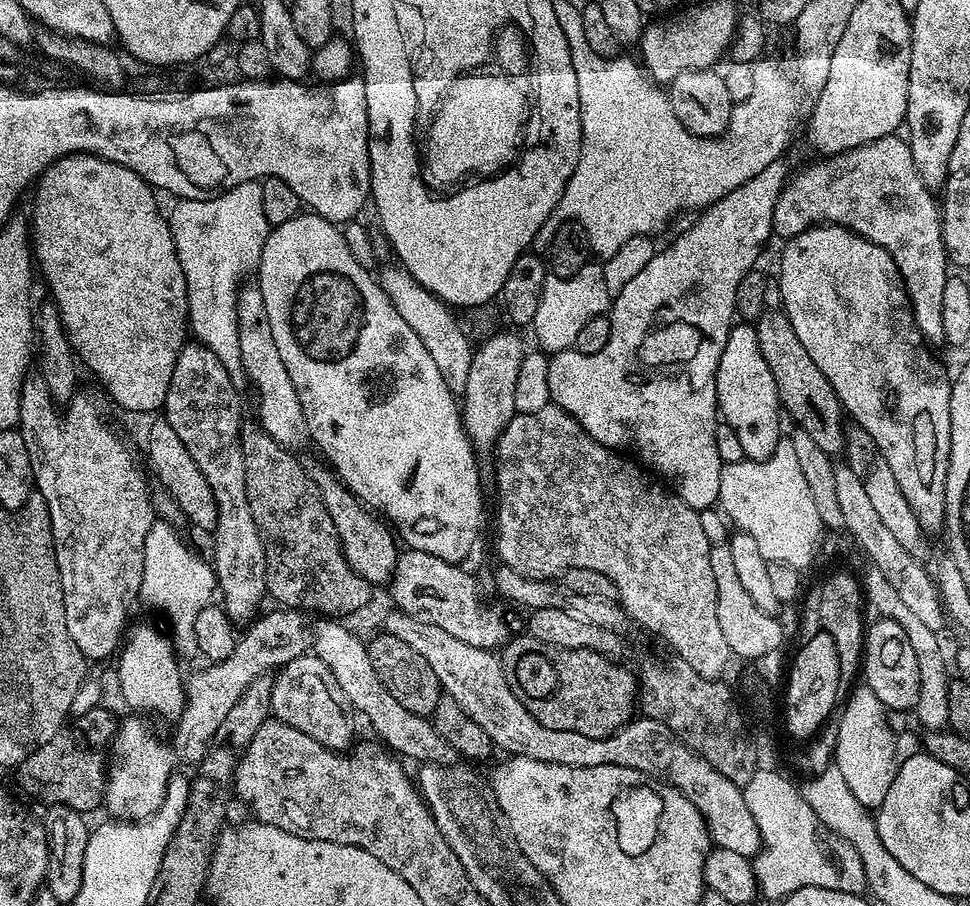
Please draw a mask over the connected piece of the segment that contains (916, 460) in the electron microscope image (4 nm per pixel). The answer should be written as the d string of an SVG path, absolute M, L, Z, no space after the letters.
M817 224L814 228L807 228L802 234L789 236L783 241L784 249L780 252L780 298L782 301L782 312L785 312L786 322L794 326L794 334L798 334L798 339L802 341L802 346L806 346L810 358L814 358L814 366L822 370L822 374L834 386L838 394L841 406L845 413L852 416L859 427L874 438L878 450L890 462L890 470L894 473L902 494L906 494L906 500L914 510L918 522L923 526L924 531L929 534L938 533L944 527L944 507L946 506L946 474L948 473L948 463L950 462L950 398L952 397L952 386L950 376L944 373L942 365L936 361L936 356L931 347L926 343L919 326L916 325L916 318L912 313L912 302L908 298L908 292L904 288L904 280L900 277L898 266L894 262L892 253L887 252L882 246L862 238L856 232L851 232L848 228L843 228L840 224Z

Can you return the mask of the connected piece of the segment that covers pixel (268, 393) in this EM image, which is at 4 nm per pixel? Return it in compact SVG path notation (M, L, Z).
M255 283L247 284L236 293L238 350L240 368L256 387L256 410L260 414L258 423L283 448L297 450L296 448L309 447L308 423L300 405L298 390L294 390L294 382L290 382L290 374L286 374L286 366L282 366L278 346L274 346L274 334L266 318L266 302L262 302L262 290Z

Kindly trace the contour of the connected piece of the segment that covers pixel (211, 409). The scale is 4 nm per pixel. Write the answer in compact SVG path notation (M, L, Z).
M199 342L185 343L174 362L174 374L166 390L162 416L170 422L170 426L174 426L178 438L182 438L182 446L186 446L186 450L190 450L190 458L198 462L198 470L206 474L206 482L210 482L210 490L214 490L214 502L218 502L216 527L210 532L210 563L216 571L216 582L222 596L224 592L222 607L233 622L251 622L261 611L260 599L265 599L266 596L266 558L262 538L254 522L254 514L250 514L250 498L246 498L246 462L242 458L240 445L240 396L236 393L236 384L232 381L232 376L233 373L224 368L222 362L218 362L218 358L206 345Z

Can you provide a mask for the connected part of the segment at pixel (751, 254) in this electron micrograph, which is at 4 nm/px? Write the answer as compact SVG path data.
M783 159L770 162L762 174L754 174L750 182L742 182L730 194L726 194L715 204L708 205L699 213L700 216L669 248L661 247L654 258L644 267L640 273L627 286L622 286L620 292L615 293L612 307L610 309L610 342L598 350L598 354L582 354L577 352L575 347L568 346L565 352L560 352L555 357L549 359L550 366L550 394L551 403L557 404L566 414L580 423L582 430L594 438L602 446L613 449L621 454L631 454L645 469L651 470L661 481L666 482L667 487L675 492L686 506L697 510L713 507L720 499L720 479L722 478L722 463L717 447L715 446L715 430L718 423L718 409L716 407L716 375L718 374L718 362L722 358L722 350L726 350L728 335L734 327L734 317L736 311L736 295L738 294L738 282L746 278L748 272L757 267L756 259L760 256L760 251L764 248L764 243L768 239L773 239L772 223L774 222L774 206L778 206L778 198L784 190L784 185L790 179L790 171L784 165Z

